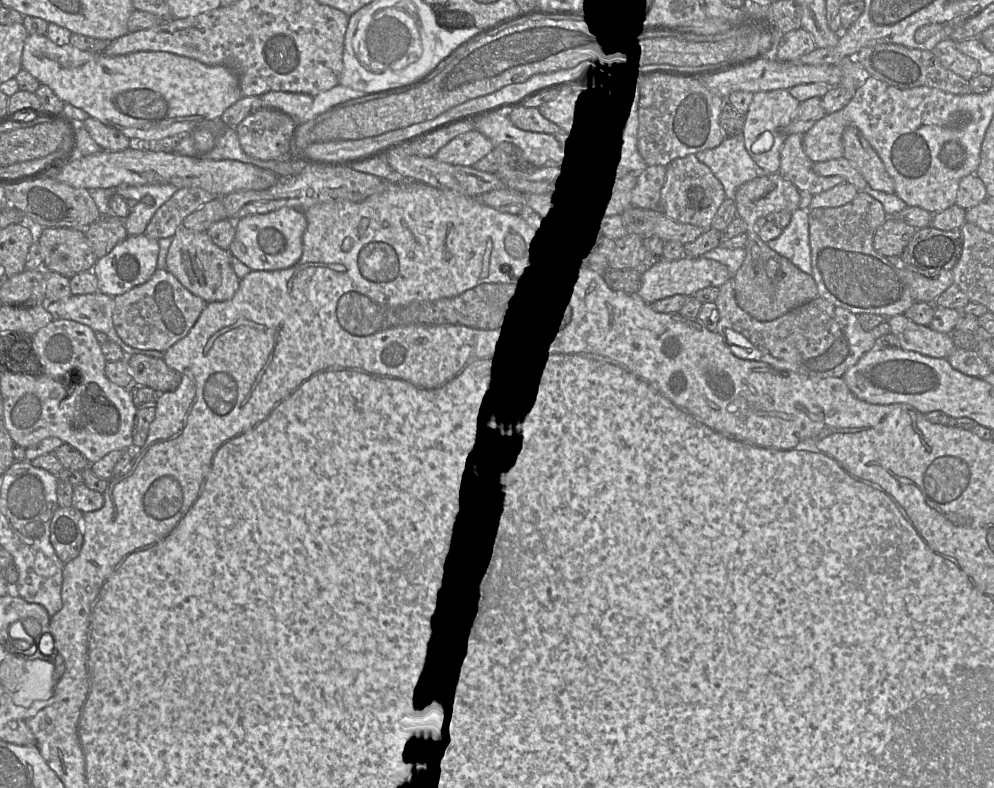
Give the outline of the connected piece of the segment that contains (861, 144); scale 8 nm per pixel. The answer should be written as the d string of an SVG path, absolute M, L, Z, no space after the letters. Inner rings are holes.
M848 126L844 129L842 143L844 158L858 169L869 187L888 194L894 193L892 177L879 155L856 127Z

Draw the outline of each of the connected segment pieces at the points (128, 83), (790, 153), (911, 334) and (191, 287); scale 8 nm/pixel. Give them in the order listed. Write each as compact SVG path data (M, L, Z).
M29 34L24 42L22 52L22 68L29 71L41 84L47 85L63 102L68 102L73 106L82 109L90 117L100 122L116 128L125 136L136 142L158 141L163 138L175 136L177 134L192 132L192 130L202 121L218 119L223 112L240 98L242 98L239 81L237 76L224 66L210 66L201 63L198 60L179 56L163 51L138 51L124 55L108 56L104 53L95 53L79 50L70 43L66 45L57 45L46 35Z
M804 134L788 135L780 152L778 174L799 191L816 195L845 182L842 176L819 176L803 149Z
M903 315L886 319L893 333L899 340L900 347L907 351L918 352L933 358L945 358L956 349L952 334L945 334L919 325Z
M184 227L179 228L172 237L166 257L166 269L191 293L207 303L231 299L241 280L233 270L229 251L218 247L206 231L196 232Z

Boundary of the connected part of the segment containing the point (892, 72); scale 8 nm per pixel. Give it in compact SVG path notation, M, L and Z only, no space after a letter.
M879 44L861 49L855 59L864 69L865 76L875 77L900 89L927 86L955 95L971 93L969 81L945 68L931 50L911 49L898 44Z

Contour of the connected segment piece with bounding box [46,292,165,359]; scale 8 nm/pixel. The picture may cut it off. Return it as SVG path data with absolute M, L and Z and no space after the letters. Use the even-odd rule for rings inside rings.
M102 292L71 295L67 299L46 302L46 309L54 320L73 320L103 332L118 344L126 355L145 354L164 358L165 351L138 349L123 342L113 324L114 297Z

